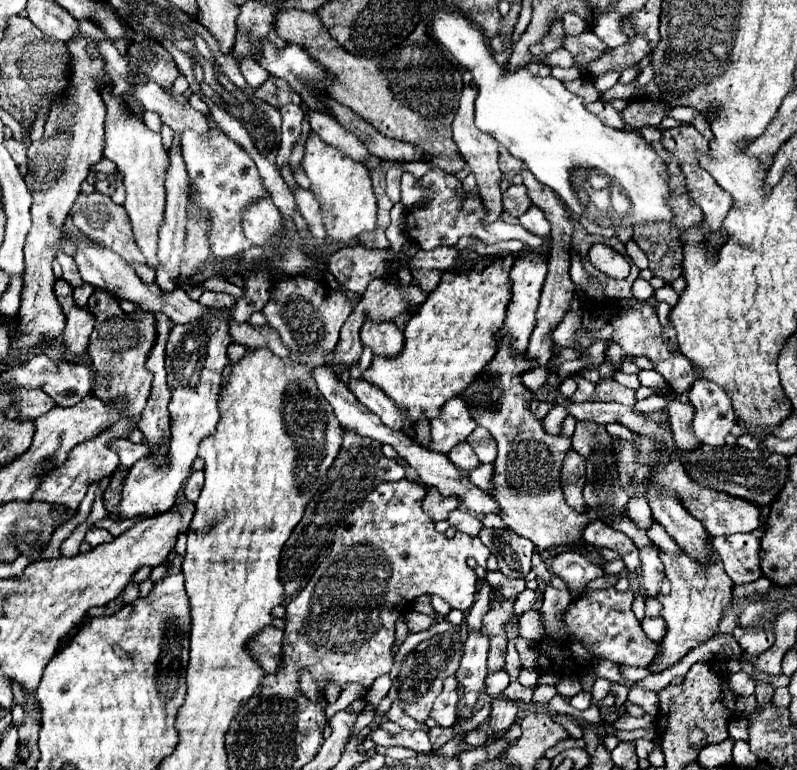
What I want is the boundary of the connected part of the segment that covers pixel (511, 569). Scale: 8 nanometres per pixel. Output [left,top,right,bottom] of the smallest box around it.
[478,528,534,578]

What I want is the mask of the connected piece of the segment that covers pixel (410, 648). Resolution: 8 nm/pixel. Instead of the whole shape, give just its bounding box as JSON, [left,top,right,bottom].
[388,630,464,724]

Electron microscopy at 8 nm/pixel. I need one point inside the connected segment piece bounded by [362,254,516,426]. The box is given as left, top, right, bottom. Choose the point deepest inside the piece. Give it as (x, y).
(449, 339)

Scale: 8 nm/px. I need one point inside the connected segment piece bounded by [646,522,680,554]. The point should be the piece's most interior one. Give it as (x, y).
(655, 533)

